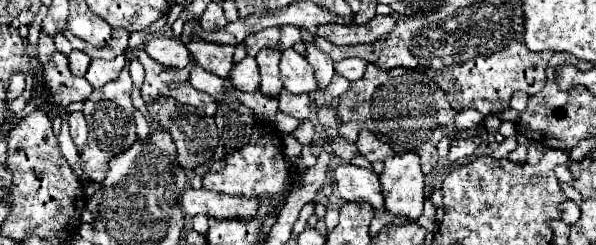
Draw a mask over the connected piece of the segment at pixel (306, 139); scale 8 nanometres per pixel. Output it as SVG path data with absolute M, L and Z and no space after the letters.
M302 120L300 126L292 132L292 136L302 144L302 146L308 146L312 144L312 136L314 136L314 124L310 120Z

